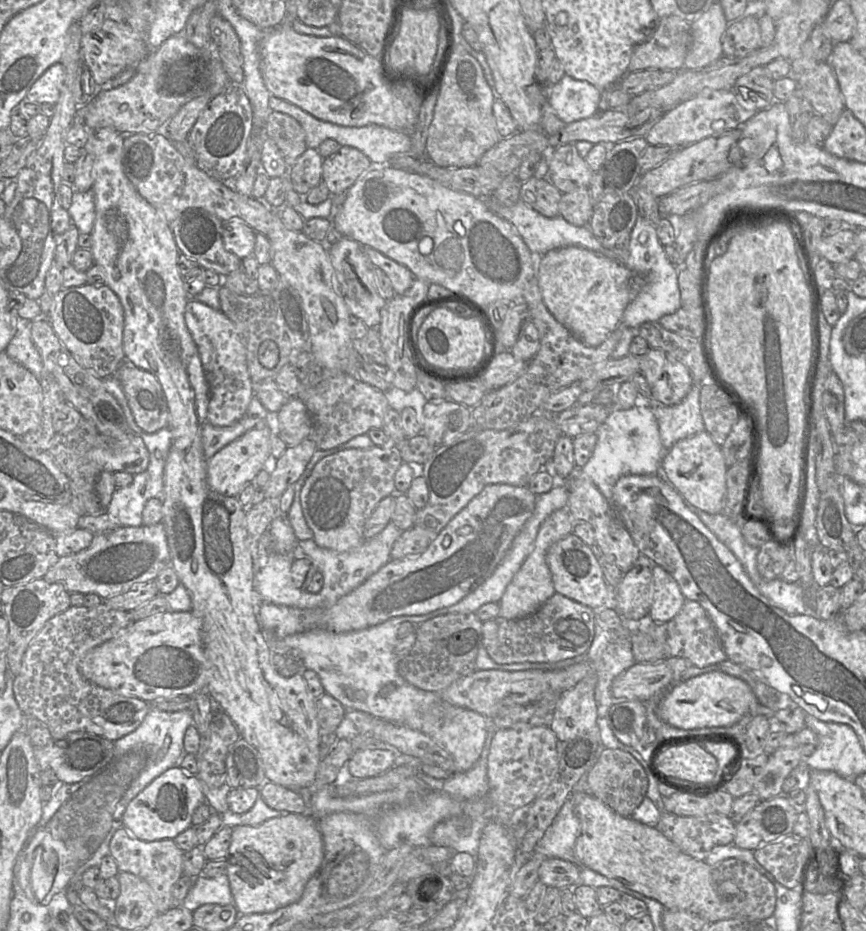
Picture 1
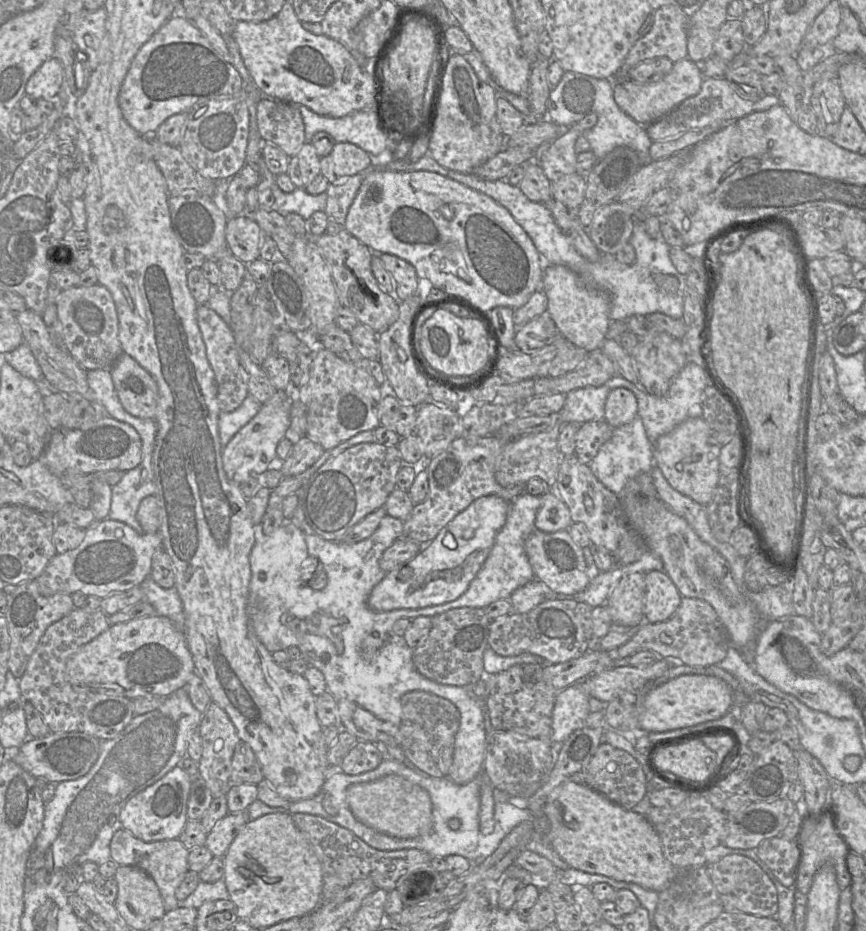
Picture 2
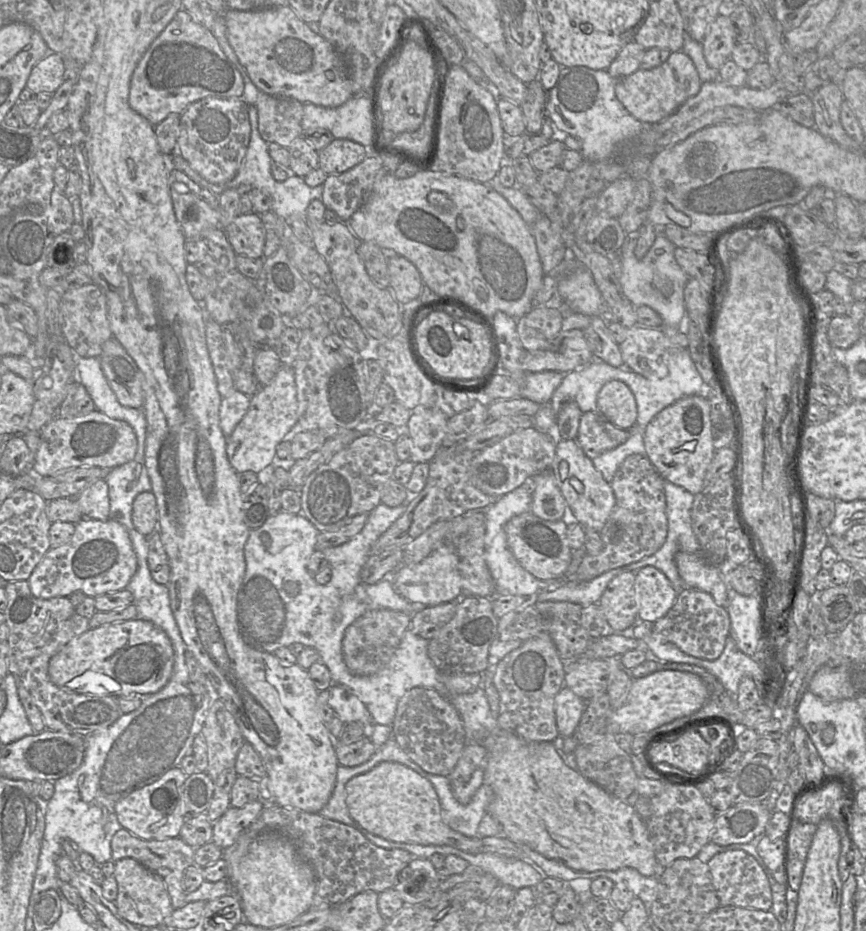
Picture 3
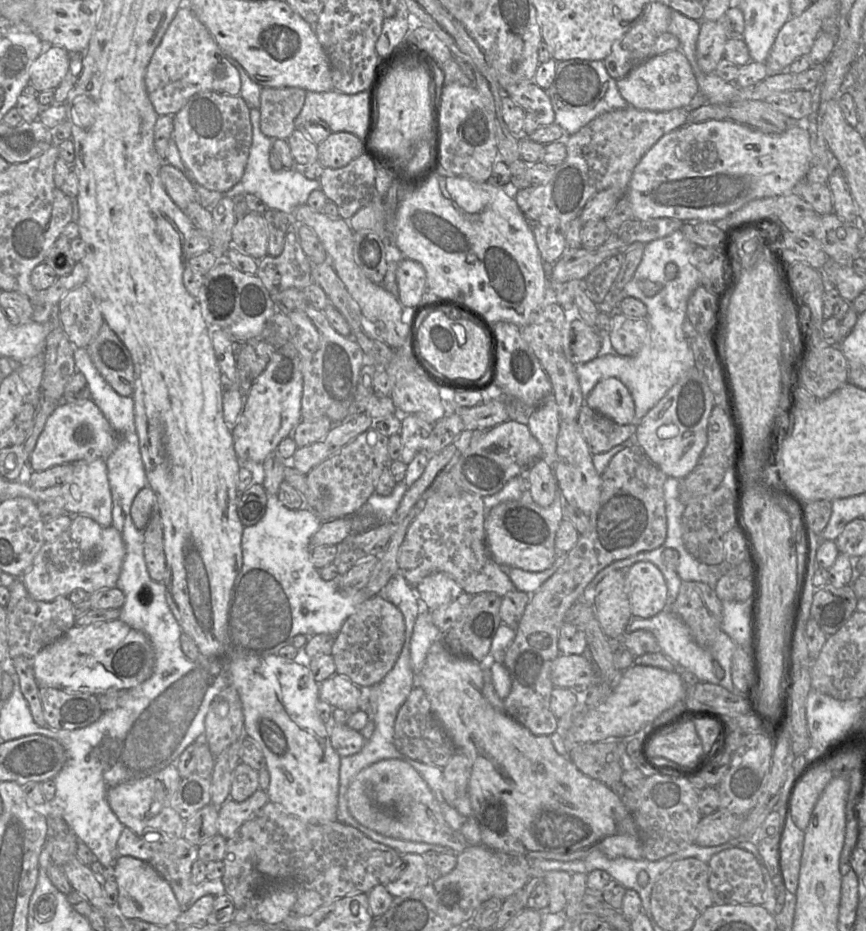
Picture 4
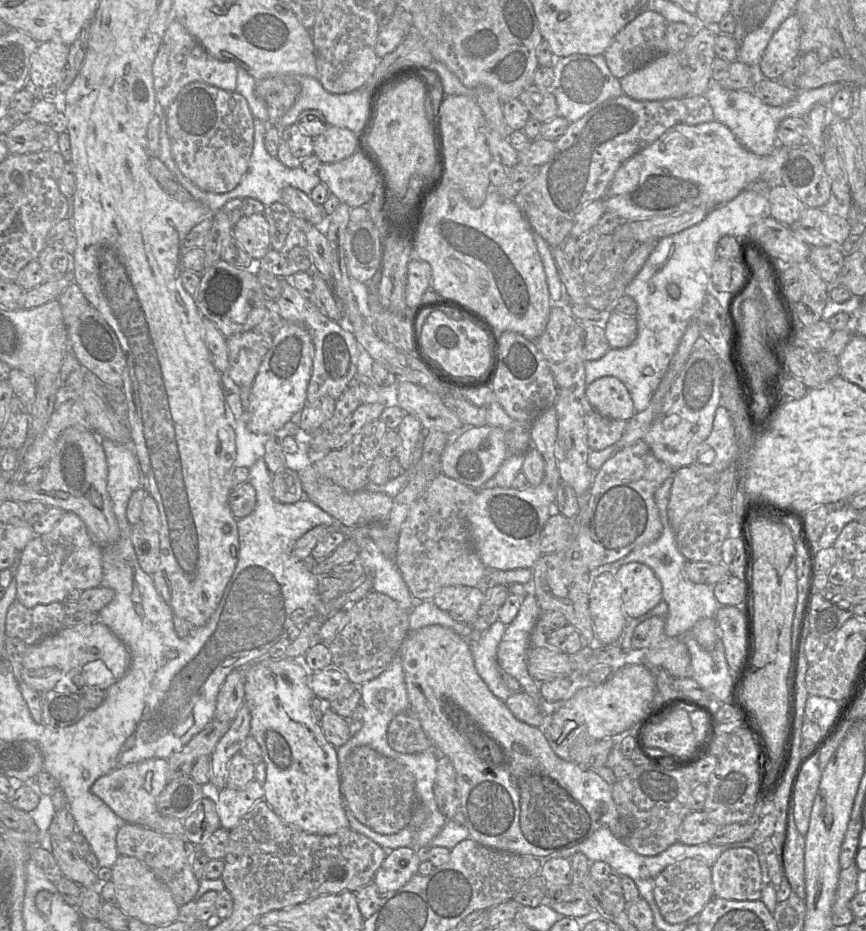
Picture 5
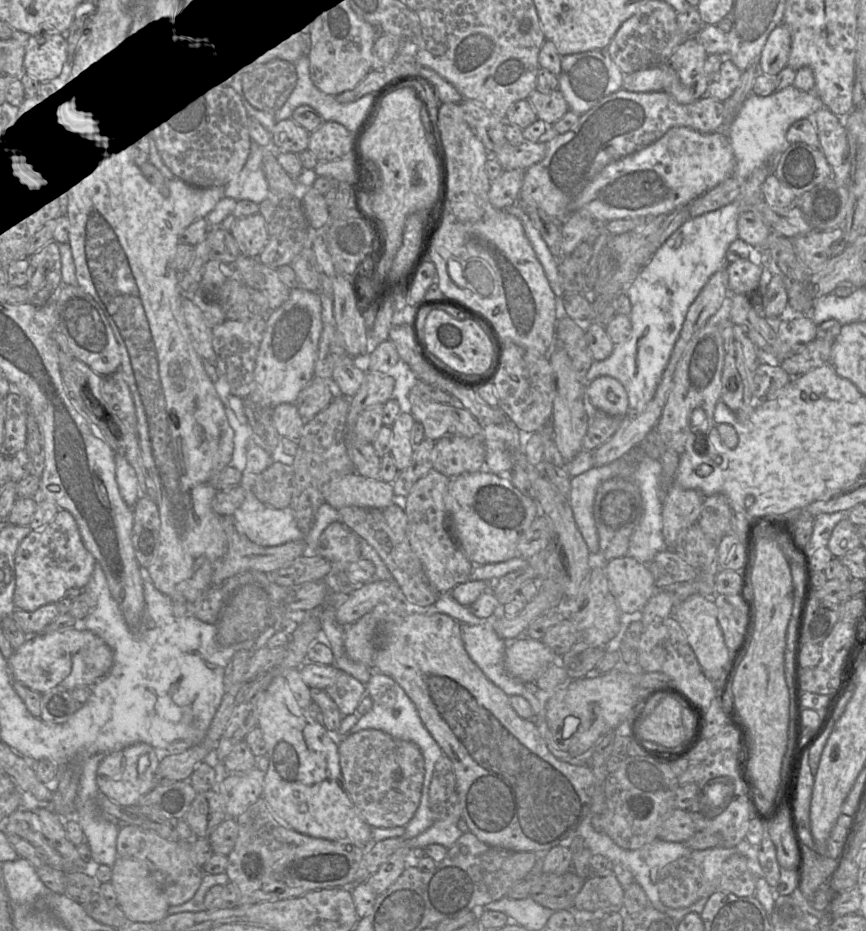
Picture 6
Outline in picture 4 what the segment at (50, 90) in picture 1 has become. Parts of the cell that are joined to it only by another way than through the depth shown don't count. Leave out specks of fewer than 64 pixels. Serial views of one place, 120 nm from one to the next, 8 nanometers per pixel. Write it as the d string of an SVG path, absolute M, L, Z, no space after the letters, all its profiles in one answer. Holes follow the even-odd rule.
M44 43L44 50L32 63L30 68L30 80L29 83L38 91L43 92L46 90L55 90L59 84L62 82L63 78L68 72L69 68L69 52L64 48L56 45L46 45L50 43Z

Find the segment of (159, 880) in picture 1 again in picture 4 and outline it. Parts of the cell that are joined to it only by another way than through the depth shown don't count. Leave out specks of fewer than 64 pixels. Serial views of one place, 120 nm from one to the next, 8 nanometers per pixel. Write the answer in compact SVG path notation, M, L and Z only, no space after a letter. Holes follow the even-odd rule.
M124 827L117 841L117 852L119 856L132 856L150 864L169 884L176 900L182 908L190 901L195 887L191 882L191 867L197 859L198 847L190 844L183 837L171 837L159 829L148 827L141 833L135 833L131 829Z

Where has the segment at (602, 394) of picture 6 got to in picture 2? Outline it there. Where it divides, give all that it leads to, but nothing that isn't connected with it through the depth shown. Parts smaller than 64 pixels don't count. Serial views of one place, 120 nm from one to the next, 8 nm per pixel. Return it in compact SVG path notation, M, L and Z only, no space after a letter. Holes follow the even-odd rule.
M624 387L615 388L605 402L605 421L613 428L630 423L638 416L638 402L632 391Z

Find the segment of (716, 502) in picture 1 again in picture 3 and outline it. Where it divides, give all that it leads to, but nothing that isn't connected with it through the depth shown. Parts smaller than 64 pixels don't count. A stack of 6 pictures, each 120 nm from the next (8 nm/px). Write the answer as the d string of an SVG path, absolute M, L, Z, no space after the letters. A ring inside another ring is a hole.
M704 393L681 398L660 411L644 429L643 439L646 457L664 480L692 495L701 492L707 468L716 452L710 404Z

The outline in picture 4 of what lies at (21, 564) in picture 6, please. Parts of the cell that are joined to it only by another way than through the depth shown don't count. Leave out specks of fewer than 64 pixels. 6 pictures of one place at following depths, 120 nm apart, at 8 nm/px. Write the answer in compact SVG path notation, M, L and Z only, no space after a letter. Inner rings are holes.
M74 515L67 530L54 541L45 541L34 557L31 567L21 576L21 579L27 592L35 601L51 602L58 596L67 597L75 589L82 589L89 595L102 589L116 587L124 556L125 545L115 527L112 525L103 527L88 516Z

